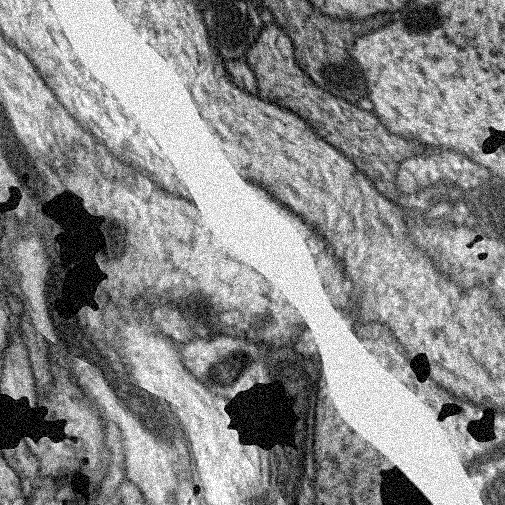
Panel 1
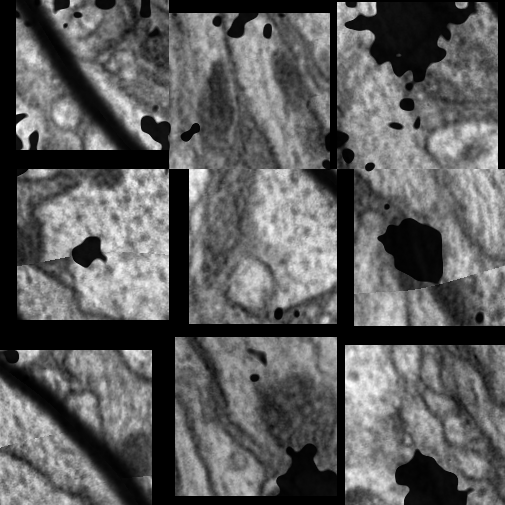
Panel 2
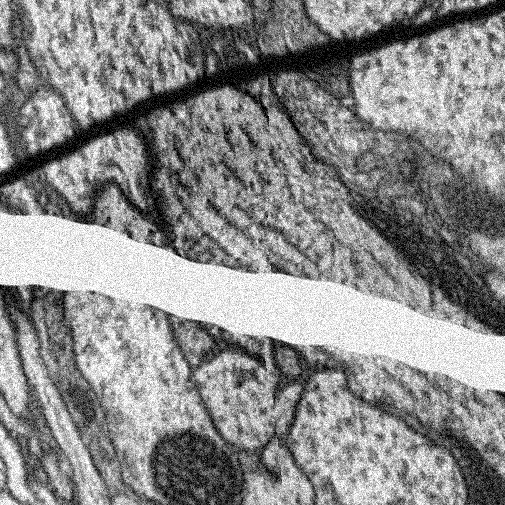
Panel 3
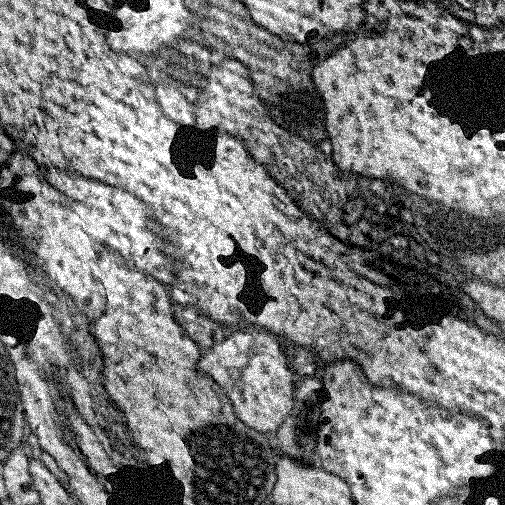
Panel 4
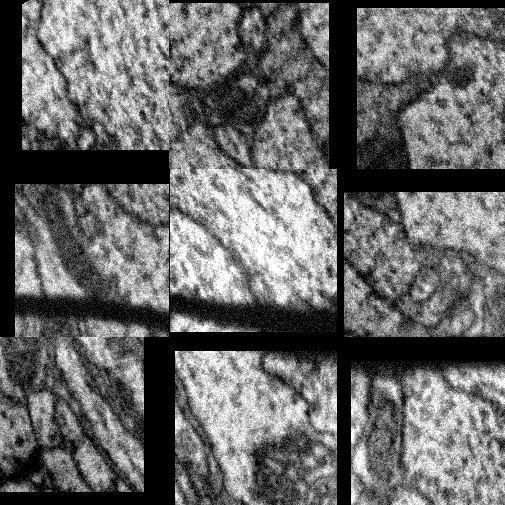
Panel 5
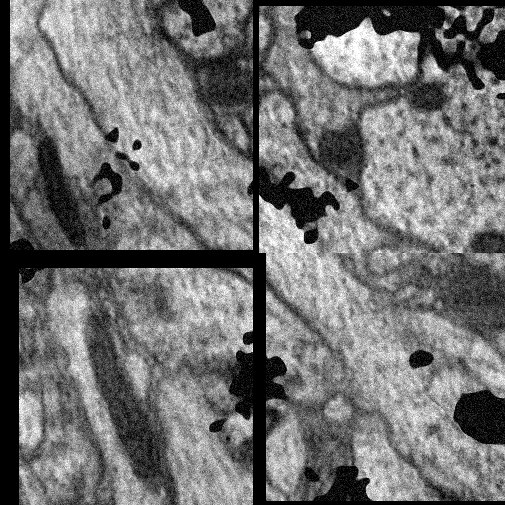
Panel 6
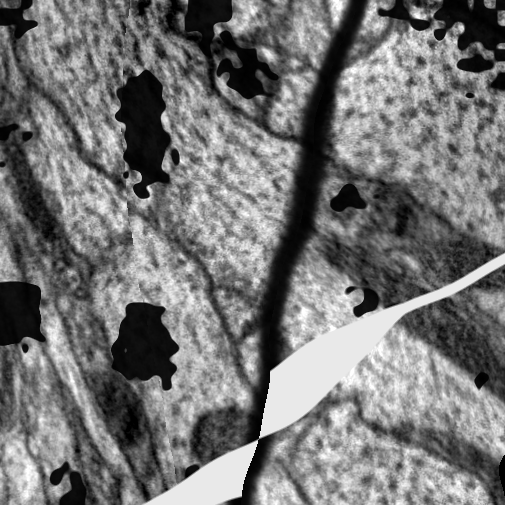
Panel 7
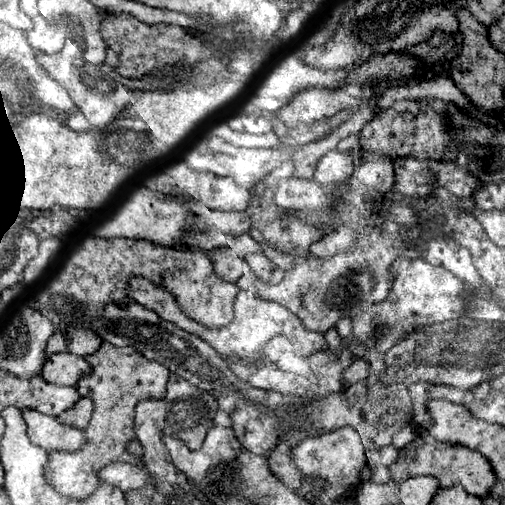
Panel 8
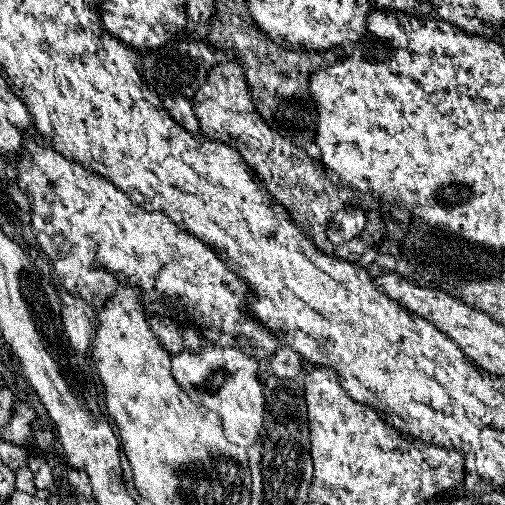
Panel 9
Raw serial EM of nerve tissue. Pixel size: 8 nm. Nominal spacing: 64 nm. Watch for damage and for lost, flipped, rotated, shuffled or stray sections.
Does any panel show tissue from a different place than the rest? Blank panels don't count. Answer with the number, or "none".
8

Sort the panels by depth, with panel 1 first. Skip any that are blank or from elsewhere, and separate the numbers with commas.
1, 6, 9, 2, 5, 4, 3, 7

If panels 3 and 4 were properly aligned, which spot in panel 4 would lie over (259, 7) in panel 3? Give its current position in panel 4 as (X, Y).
(200, 3)

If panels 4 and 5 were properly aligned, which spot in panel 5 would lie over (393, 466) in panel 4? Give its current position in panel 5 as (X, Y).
(471, 473)

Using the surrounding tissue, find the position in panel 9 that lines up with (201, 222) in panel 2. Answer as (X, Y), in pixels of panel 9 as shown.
(260, 459)

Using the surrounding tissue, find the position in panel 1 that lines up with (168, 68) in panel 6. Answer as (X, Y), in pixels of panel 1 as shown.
(178, 12)

